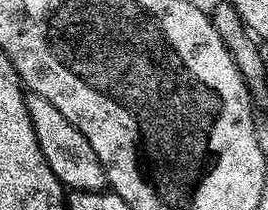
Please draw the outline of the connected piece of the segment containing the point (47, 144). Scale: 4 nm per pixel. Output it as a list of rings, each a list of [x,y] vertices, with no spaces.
[[[33,92],[26,94],[29,119],[33,123],[33,131],[37,135],[37,143],[41,147],[41,155],[45,155],[45,163],[57,175],[57,179],[68,190],[76,193],[101,193],[108,188],[105,167],[97,159],[93,147],[89,147],[89,139],[49,103],[49,99],[41,99],[41,95]]]

